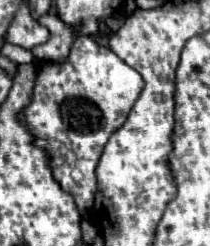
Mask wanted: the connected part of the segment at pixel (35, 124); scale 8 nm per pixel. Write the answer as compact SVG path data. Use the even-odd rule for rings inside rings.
M80 34L76 38L66 62L62 64L46 62L44 66L38 68L32 102L20 110L18 122L30 130L30 134L34 136L34 146L46 150L54 180L60 184L64 192L68 192L76 200L76 206L82 214L90 210L94 204L96 194L94 170L98 166L98 158L104 150L104 144L114 134L114 130L118 130L126 122L126 116L132 110L138 94L142 92L142 86L144 80L132 66L128 66L110 48L100 46L92 36L86 34Z

